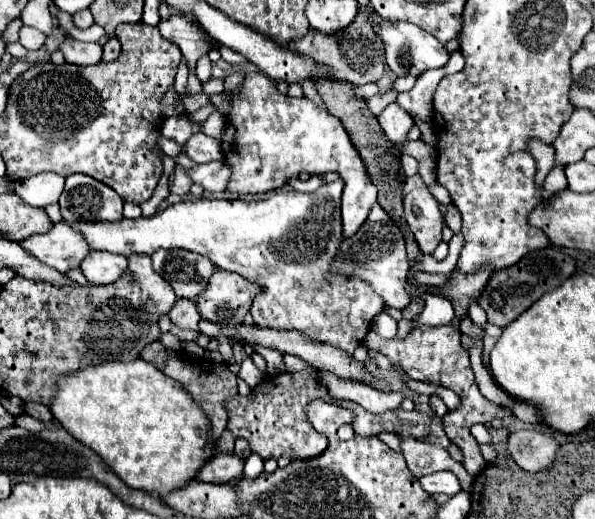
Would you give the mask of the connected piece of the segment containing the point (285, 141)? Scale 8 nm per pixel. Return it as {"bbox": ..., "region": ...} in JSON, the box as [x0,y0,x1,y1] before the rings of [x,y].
{"bbox":[222,73,378,237],"region":[[[264,73],[248,75],[240,95],[232,99],[232,111],[226,119],[226,131],[222,137],[222,151],[224,161],[232,167],[228,191],[240,195],[278,189],[286,179],[298,177],[302,171],[310,175],[322,175],[328,171],[340,173],[344,193],[348,191],[348,211],[342,211],[344,237],[352,237],[360,229],[376,203],[378,189],[372,185],[342,123],[306,97],[292,99],[280,95]]]}

